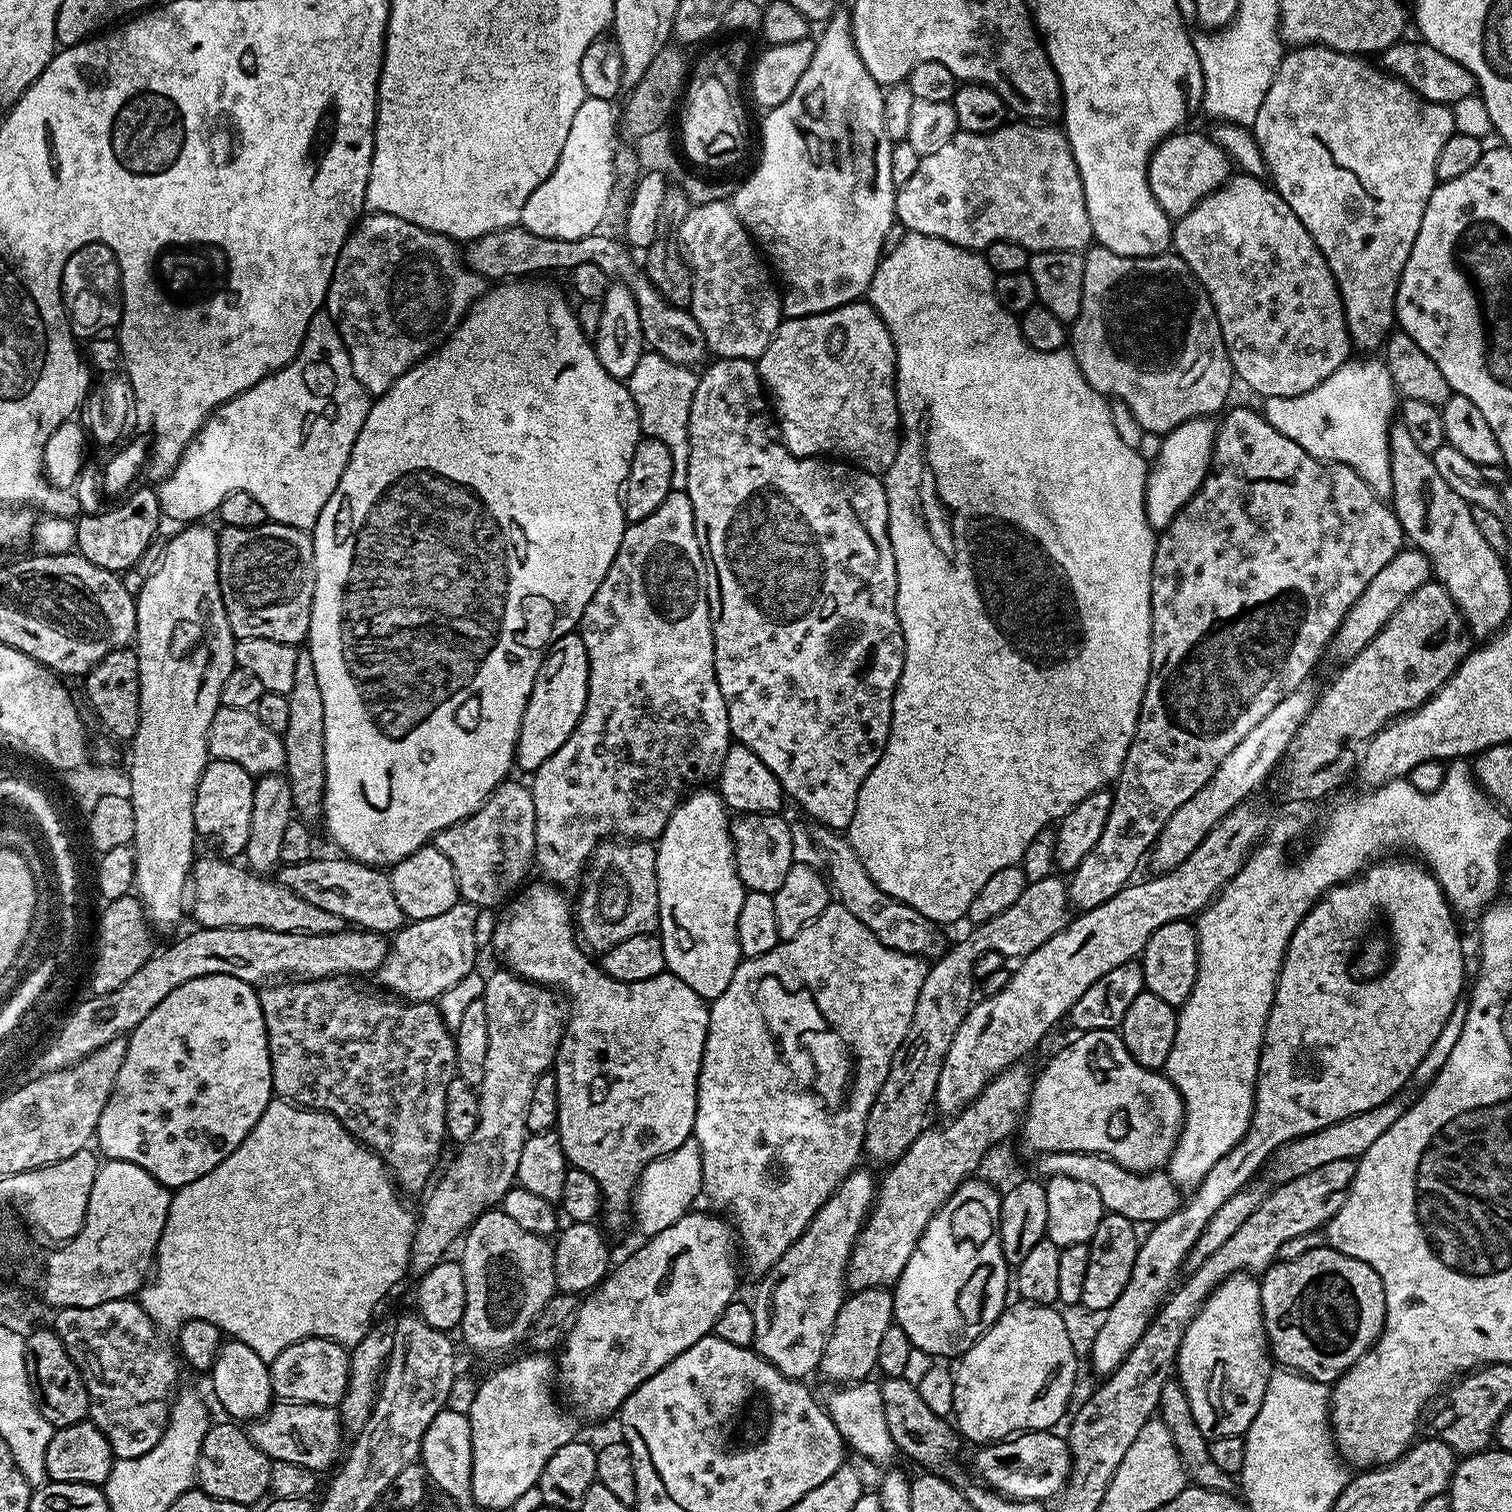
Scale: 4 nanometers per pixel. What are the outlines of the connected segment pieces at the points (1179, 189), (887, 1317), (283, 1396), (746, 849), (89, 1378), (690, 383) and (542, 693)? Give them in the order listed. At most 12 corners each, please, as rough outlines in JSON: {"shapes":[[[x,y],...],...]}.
{"shapes":[[[1181,130],[1152,151],[1148,185],[1180,220],[1234,168],[1211,135]],[[892,1292],[845,1299],[828,1331],[819,1375],[864,1382],[894,1323]],[[317,1336],[270,1361],[284,1402],[336,1408],[349,1353]],[[783,815],[731,821],[736,872],[748,892],[776,893],[792,869]],[[135,1299],[62,1308],[88,1420],[154,1450],[181,1361]],[[648,350],[626,381],[641,433],[688,487],[697,373]],[[579,631],[544,653],[516,739],[534,774],[578,726],[588,693]]]}

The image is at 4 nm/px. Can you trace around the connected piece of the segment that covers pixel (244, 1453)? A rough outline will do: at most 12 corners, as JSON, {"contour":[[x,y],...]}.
{"contour":[[213,1423],[198,1454],[208,1496],[252,1506],[273,1460],[239,1423]]}

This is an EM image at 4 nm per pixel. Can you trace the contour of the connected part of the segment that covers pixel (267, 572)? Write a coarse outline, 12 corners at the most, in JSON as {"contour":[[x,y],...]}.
{"contour":[[221,527],[233,636],[307,641],[305,529]]}

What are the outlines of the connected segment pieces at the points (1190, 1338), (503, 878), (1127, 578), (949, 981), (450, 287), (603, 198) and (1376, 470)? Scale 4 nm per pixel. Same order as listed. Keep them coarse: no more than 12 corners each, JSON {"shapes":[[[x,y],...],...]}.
{"shapes":[[[1233,1273],[1174,1372],[1209,1441],[1244,1436],[1274,1360],[1260,1280]],[[505,780],[434,837],[460,900],[499,909],[529,879],[536,815]],[[908,232],[904,669],[846,838],[963,921],[1119,777],[1147,459]],[[1053,874],[935,957],[870,1106],[863,1155],[891,1165],[924,1131],[974,1003],[980,955],[1029,956],[1068,925]],[[394,214],[344,239],[326,311],[373,397],[484,295]],[[585,95],[520,224],[581,240],[608,212],[618,112]],[[1349,359],[1262,414],[1315,460],[1391,497],[1398,393],[1383,359]]]}

